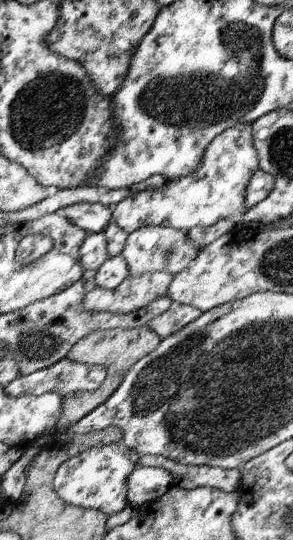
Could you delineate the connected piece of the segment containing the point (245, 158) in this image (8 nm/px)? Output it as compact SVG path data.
M238 123L225 129L207 145L203 160L195 172L175 180L167 180L161 188L147 189L129 195L113 208L99 203L66 206L66 217L87 233L103 232L110 222L119 225L127 234L146 226L170 226L190 230L207 228L220 220L231 221L238 229L256 230L257 225L244 223L245 191L250 178L259 169L253 125Z

